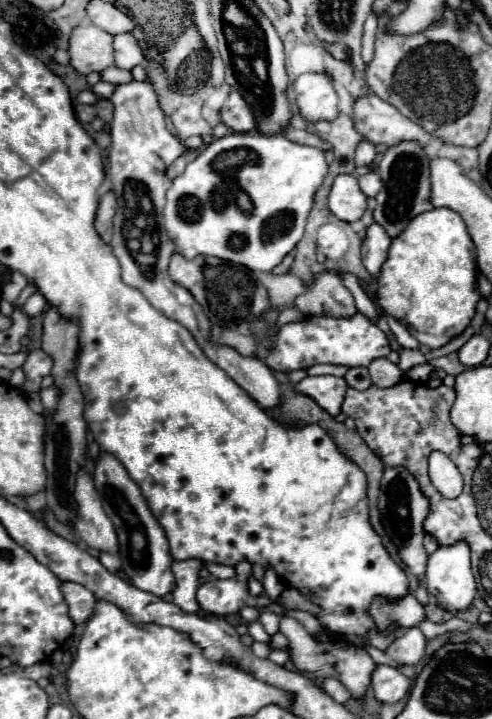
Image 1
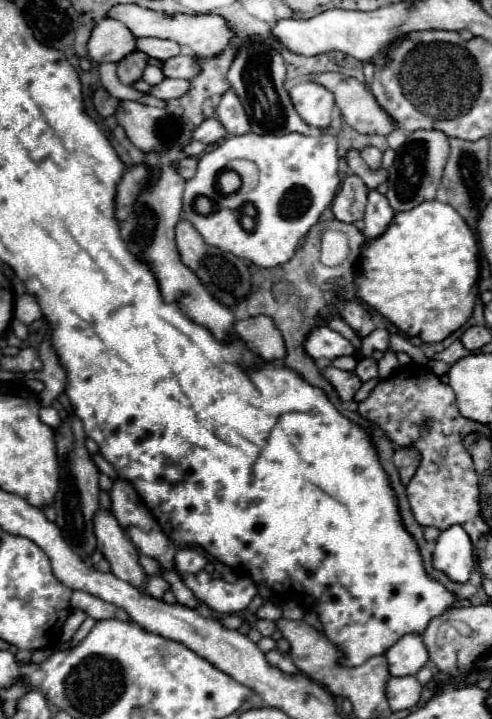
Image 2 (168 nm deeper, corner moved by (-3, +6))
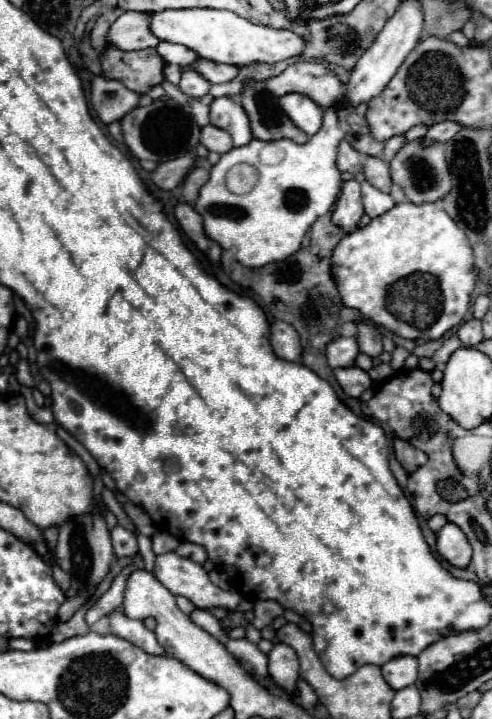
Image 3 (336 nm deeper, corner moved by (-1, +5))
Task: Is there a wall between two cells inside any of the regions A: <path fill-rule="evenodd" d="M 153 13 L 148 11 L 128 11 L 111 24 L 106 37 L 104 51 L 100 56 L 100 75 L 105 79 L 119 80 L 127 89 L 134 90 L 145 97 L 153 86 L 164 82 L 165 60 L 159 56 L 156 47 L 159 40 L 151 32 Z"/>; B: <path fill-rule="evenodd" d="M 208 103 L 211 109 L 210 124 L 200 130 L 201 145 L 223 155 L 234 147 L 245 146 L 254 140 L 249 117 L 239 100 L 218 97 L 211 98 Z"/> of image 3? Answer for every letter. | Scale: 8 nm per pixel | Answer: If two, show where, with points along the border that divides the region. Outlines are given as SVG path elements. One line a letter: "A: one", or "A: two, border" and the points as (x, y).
A: two, border (106, 44), (112, 43), (125, 50), (155, 47)
B: two, border (210, 122), (212, 125), (224, 129), (230, 135), (234, 146)

